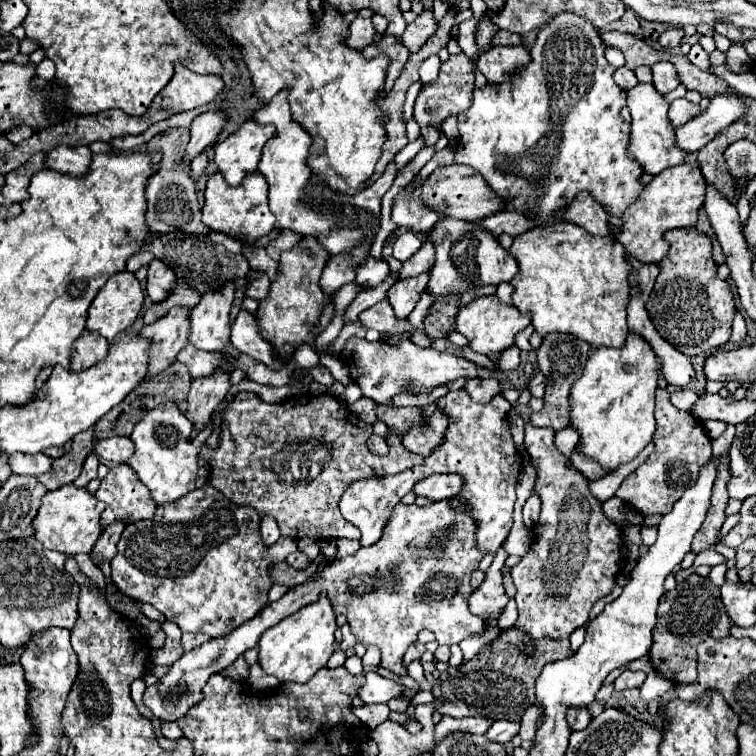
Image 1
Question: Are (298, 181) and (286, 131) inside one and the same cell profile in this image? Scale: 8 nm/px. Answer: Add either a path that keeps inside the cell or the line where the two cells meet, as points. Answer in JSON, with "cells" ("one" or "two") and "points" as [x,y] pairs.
{"cells":"one","points":[[294,156]]}

